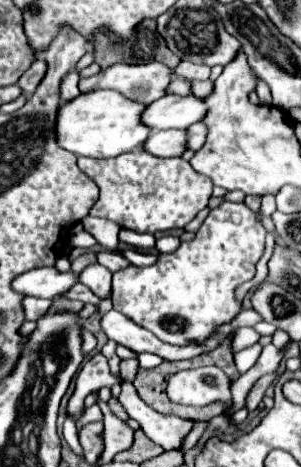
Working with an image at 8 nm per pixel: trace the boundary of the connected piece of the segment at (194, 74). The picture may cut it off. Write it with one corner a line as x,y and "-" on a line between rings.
180,62
174,72
186,80
208,80
210,76
210,68
206,64
192,64
192,62

